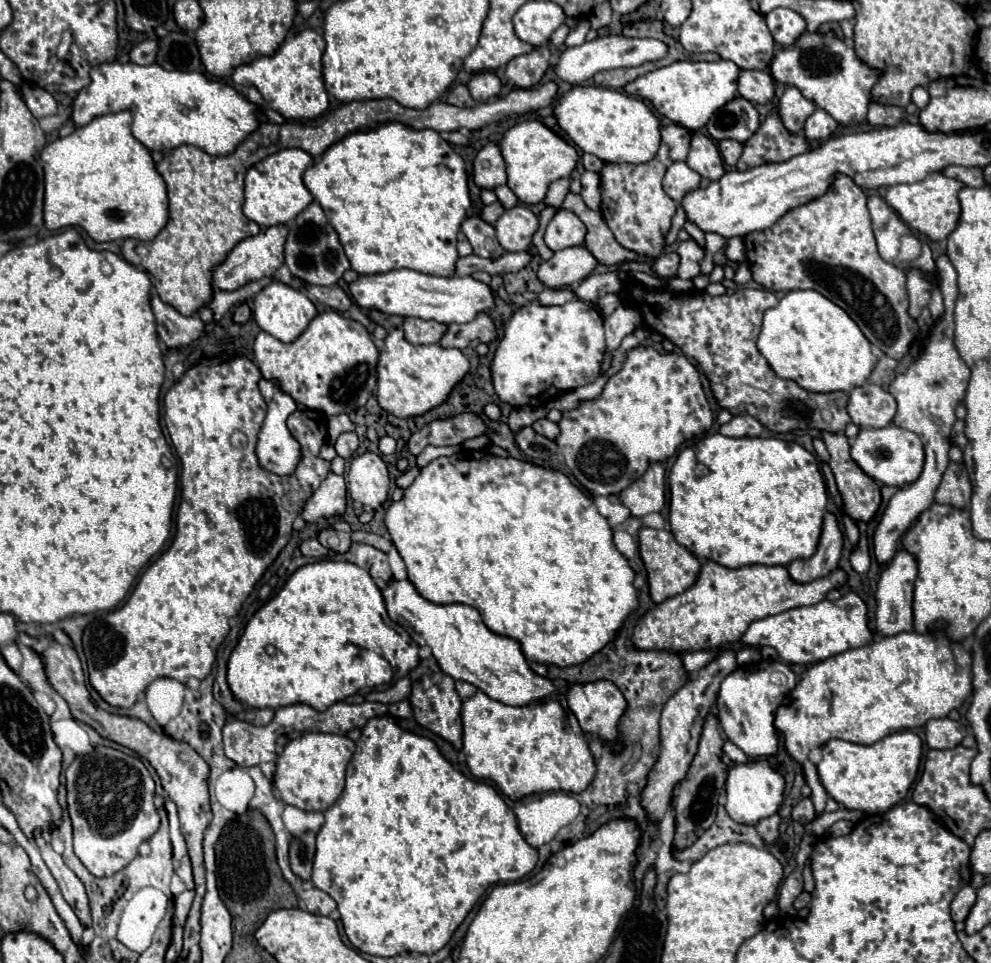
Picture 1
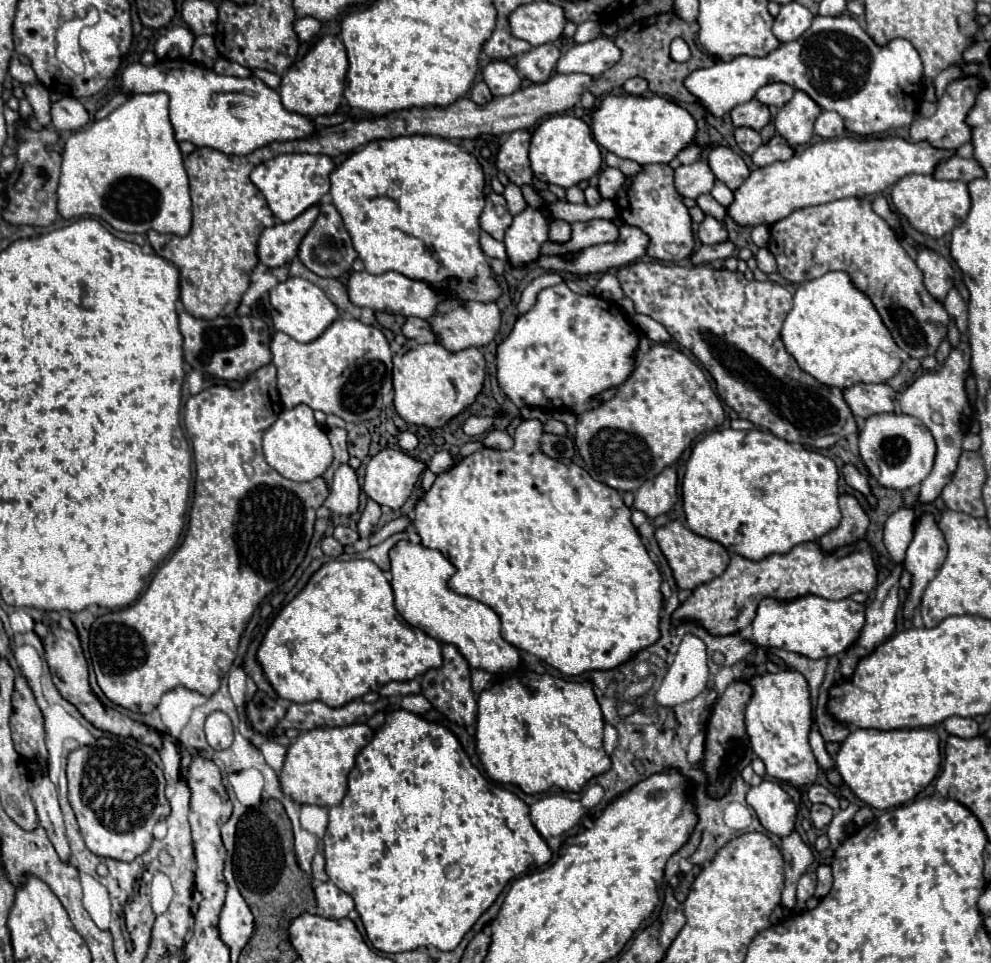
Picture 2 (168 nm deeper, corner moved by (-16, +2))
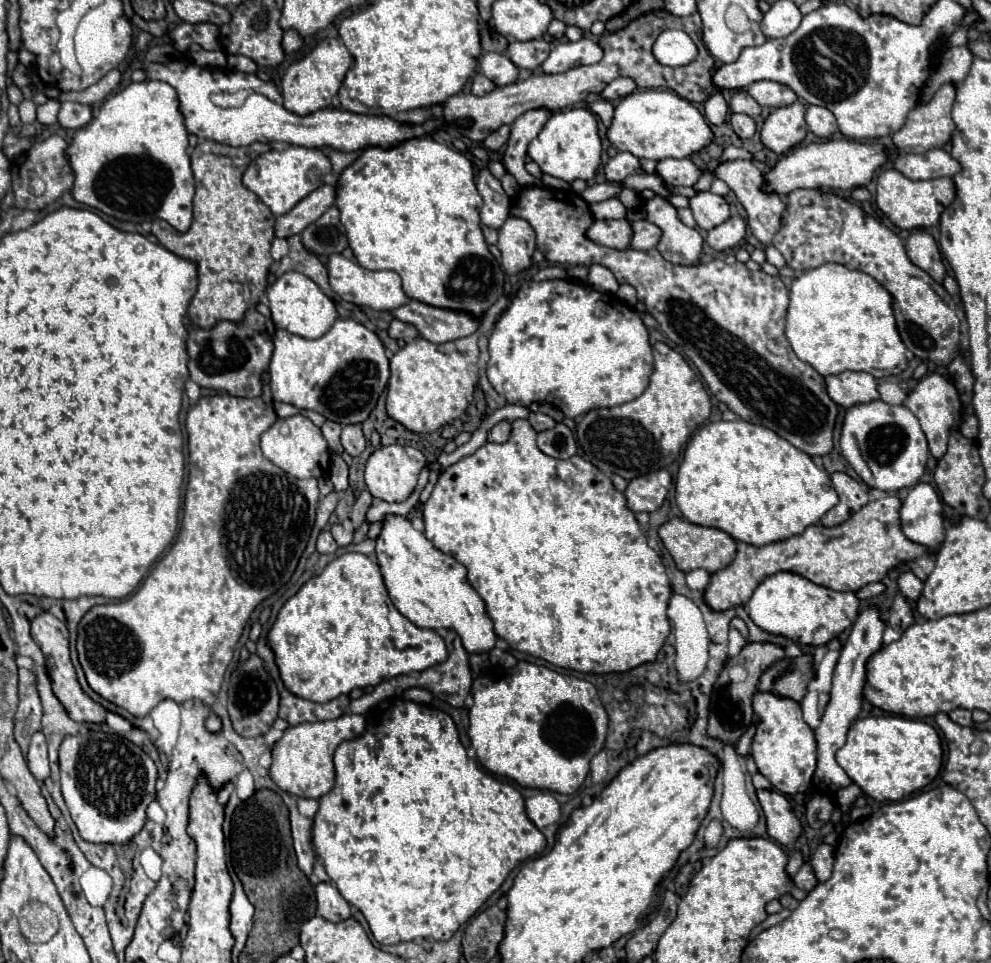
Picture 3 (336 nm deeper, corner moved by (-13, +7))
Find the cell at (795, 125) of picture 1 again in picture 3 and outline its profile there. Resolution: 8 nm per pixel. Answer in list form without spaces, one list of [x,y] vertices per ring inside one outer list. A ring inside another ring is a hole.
[[[797,100],[791,106],[777,108],[769,114],[761,128],[761,142],[765,148],[783,154],[801,144],[807,134],[805,106]]]

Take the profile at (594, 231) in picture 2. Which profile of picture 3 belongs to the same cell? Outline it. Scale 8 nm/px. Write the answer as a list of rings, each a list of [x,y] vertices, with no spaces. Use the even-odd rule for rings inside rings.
[[[595,220],[595,224],[587,230],[587,236],[601,246],[615,248],[615,250],[627,250],[633,238],[631,222],[621,220]]]

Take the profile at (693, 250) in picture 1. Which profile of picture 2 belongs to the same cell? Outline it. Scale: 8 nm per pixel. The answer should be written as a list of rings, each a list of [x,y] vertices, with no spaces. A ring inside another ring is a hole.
[[[706,217],[700,223],[698,239],[702,245],[718,245],[726,241],[726,227],[722,221],[716,221],[714,217]]]

